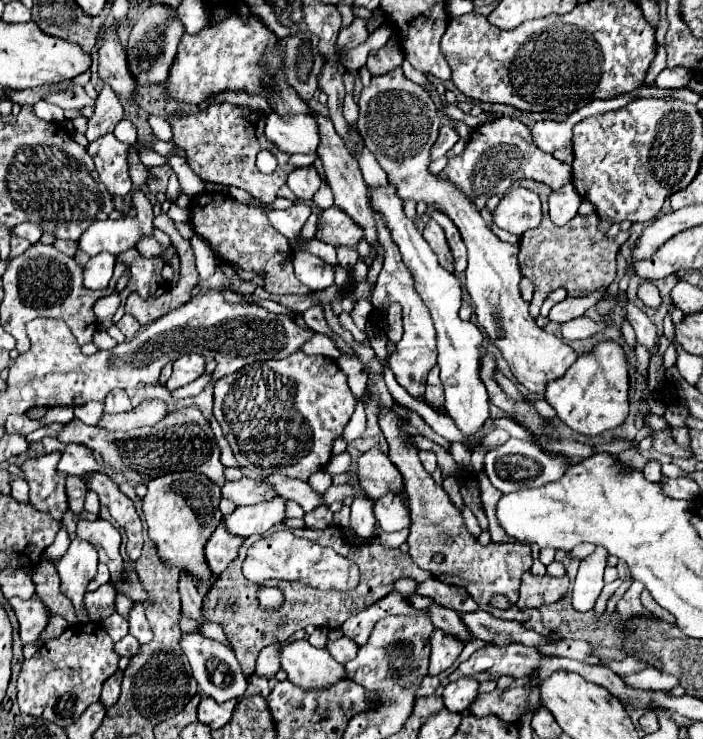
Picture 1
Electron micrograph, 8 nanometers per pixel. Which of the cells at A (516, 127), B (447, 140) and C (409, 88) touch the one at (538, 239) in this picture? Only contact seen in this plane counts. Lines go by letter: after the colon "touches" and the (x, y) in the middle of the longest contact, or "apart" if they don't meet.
A: touches (537, 181)
B: apart
C: touches (518, 261)

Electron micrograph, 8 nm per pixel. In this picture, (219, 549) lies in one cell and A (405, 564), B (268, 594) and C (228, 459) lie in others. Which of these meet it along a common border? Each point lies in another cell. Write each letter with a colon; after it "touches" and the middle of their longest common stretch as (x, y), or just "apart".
A: touches (233, 559)
B: apart
C: apart

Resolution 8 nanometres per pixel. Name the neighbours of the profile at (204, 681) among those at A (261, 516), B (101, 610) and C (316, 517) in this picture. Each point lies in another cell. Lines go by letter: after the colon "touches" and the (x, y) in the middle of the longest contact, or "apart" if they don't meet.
A: apart
B: apart
C: apart

